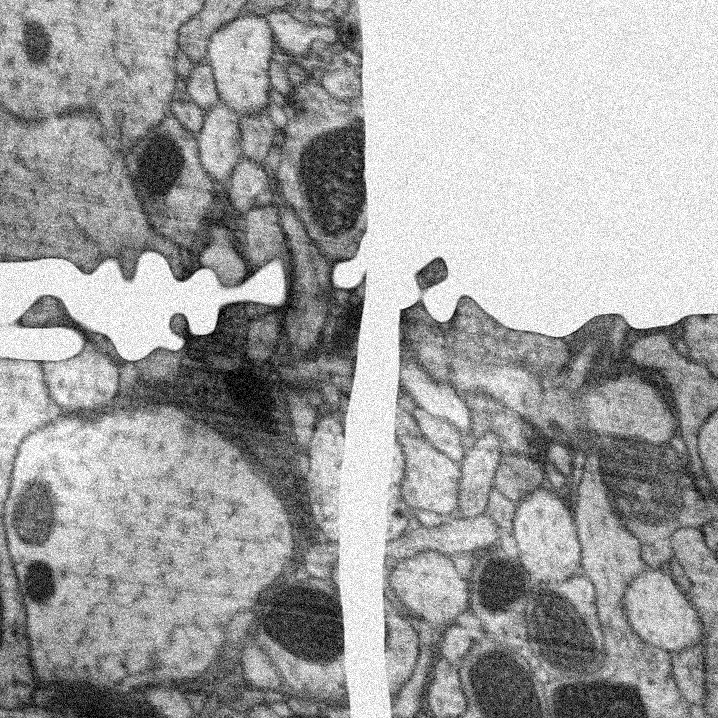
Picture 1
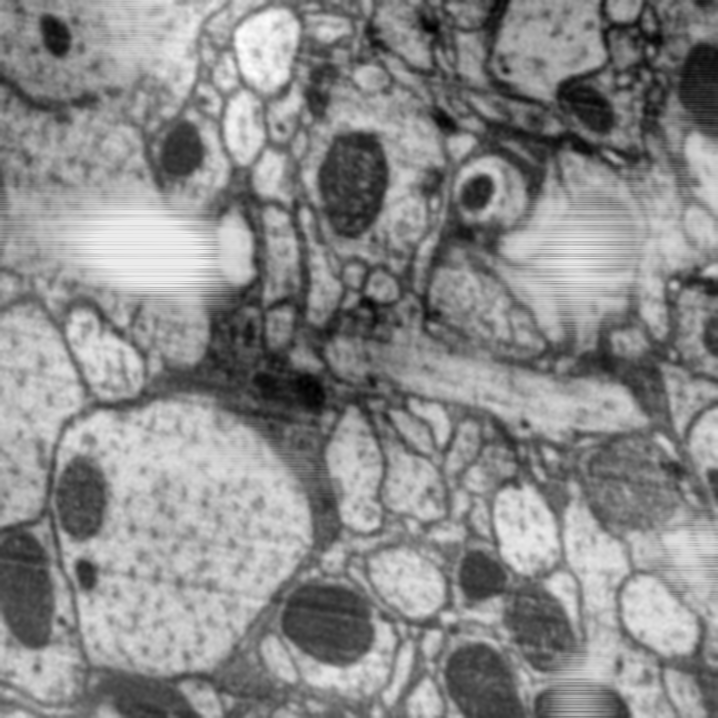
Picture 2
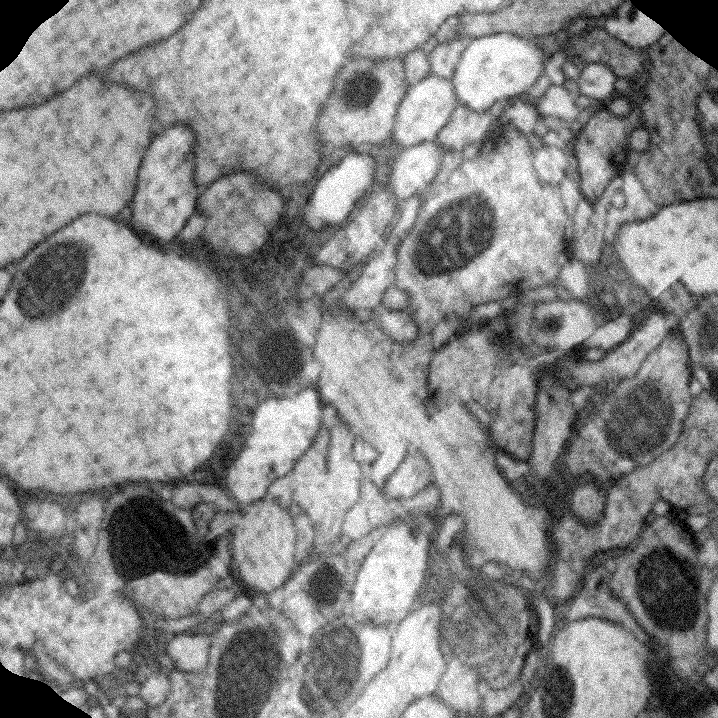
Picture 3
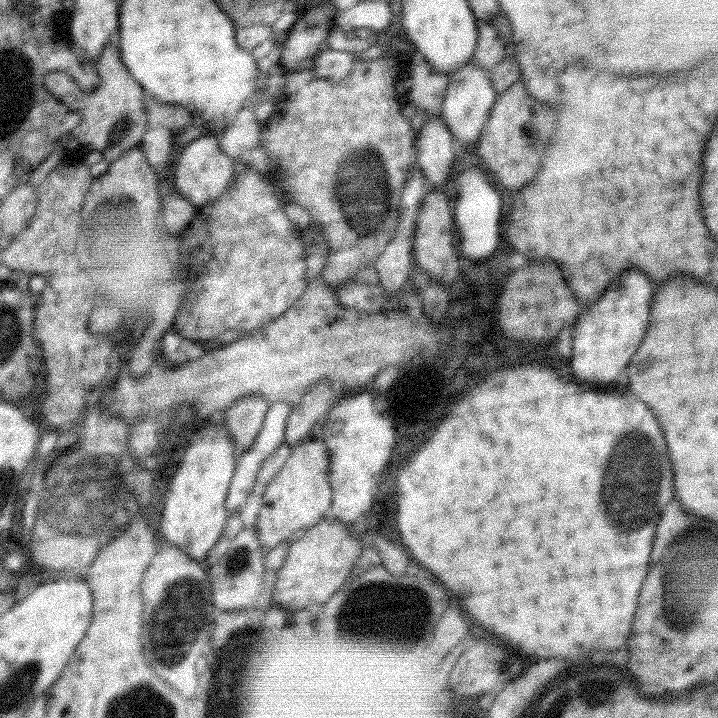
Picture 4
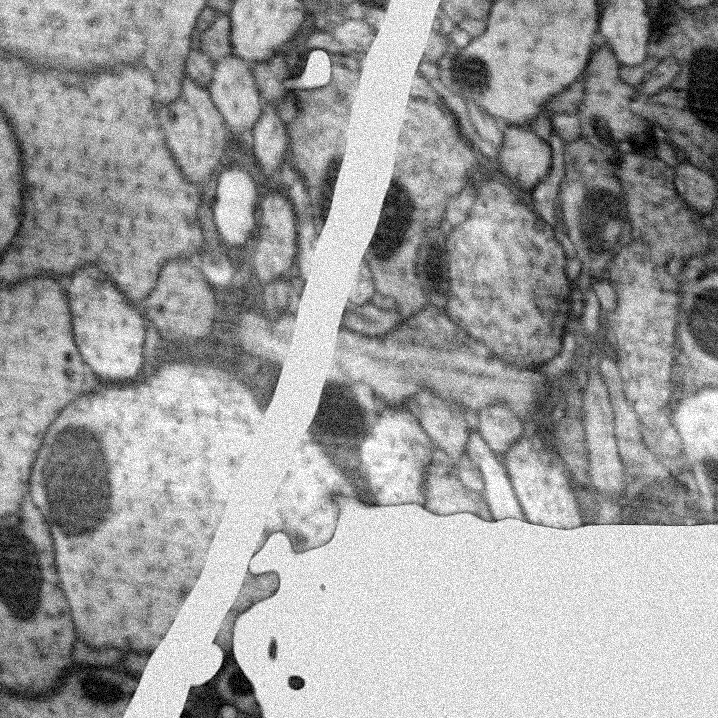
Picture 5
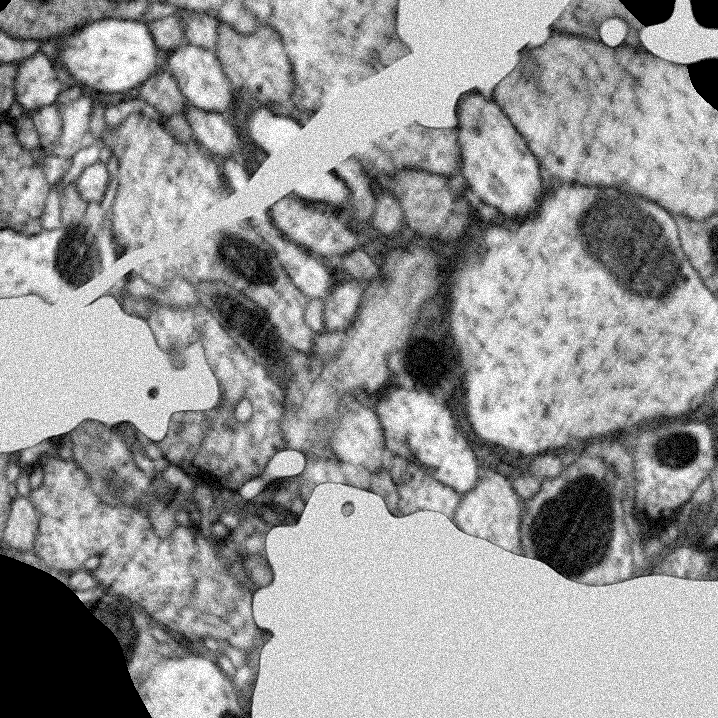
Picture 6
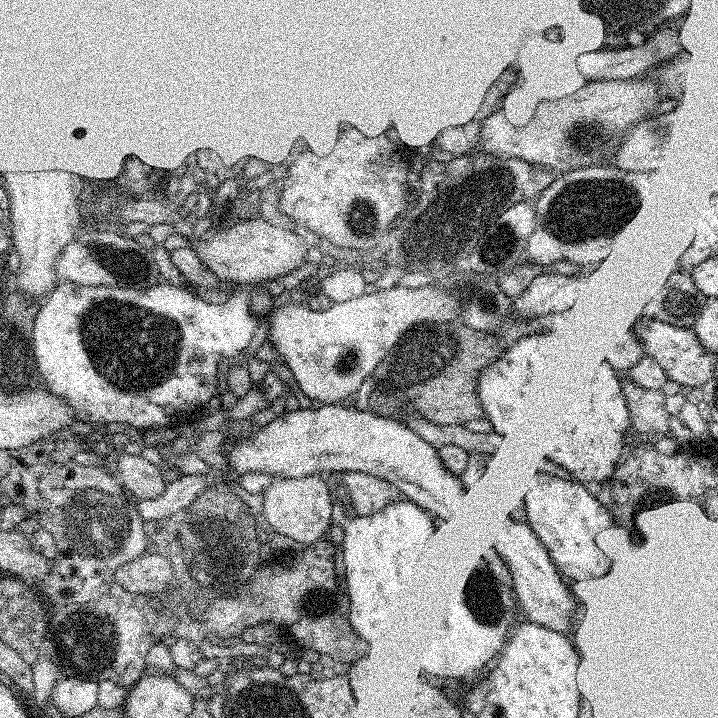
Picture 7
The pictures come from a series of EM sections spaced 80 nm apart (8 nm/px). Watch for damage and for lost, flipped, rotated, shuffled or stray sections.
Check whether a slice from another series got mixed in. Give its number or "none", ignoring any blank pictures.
7

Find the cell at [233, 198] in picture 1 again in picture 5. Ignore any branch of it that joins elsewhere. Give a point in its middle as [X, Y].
[272, 142]

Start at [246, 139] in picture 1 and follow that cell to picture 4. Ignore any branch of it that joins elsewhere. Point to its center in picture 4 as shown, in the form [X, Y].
[425, 88]

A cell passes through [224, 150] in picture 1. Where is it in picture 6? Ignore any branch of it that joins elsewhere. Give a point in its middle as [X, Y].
[196, 71]

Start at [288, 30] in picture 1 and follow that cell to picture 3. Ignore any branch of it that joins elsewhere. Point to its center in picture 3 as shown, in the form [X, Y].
[558, 101]

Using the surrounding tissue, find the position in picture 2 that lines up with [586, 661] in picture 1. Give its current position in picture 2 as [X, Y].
[570, 662]

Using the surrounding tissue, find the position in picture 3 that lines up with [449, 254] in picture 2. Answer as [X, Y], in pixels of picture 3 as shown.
[481, 350]

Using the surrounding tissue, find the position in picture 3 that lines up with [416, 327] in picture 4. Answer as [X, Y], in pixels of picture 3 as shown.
[322, 305]

